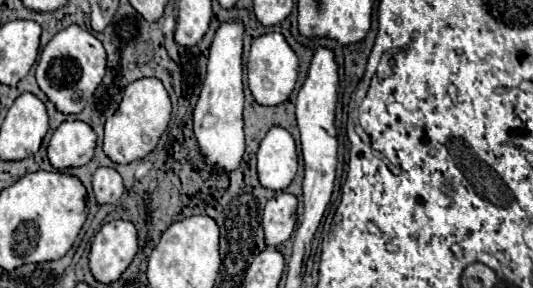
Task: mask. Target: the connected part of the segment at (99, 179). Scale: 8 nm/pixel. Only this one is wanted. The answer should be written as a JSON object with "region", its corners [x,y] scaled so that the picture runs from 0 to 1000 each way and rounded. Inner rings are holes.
{"region":[[[184,580],[180,601],[176,601],[176,622],[173,622],[173,642],[176,642],[180,698],[188,712],[218,705],[229,684],[229,670],[233,670],[229,615],[210,580]]]}

